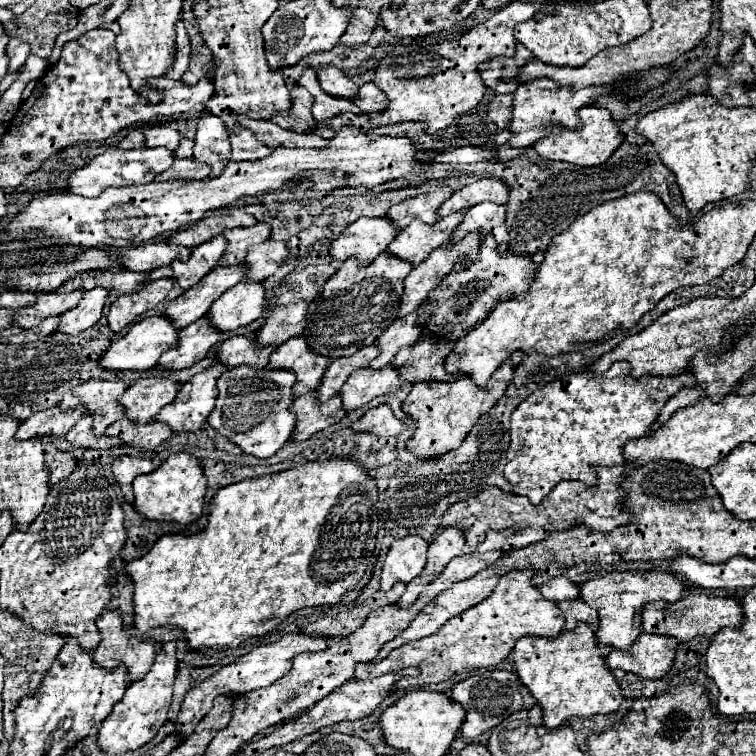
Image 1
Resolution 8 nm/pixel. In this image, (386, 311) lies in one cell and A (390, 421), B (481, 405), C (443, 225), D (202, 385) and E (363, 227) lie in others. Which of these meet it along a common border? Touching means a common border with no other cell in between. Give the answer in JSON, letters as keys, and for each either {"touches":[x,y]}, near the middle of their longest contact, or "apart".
{"A":"apart","B":"apart","C":{"touches":[398,258]},"D":"apart","E":{"touches":[357,261]}}

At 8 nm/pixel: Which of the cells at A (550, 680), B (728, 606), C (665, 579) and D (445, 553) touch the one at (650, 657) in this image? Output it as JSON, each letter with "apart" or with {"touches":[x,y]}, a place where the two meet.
{"A":{"touches":[606,663]},"B":{"touches":[663,635]},"C":{"touches":[629,647]},"D":"apart"}

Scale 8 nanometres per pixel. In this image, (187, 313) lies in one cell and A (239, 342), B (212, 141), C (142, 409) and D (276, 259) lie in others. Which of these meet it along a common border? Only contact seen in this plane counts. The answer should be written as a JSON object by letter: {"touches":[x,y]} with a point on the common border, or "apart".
{"A":"apart","B":"apart","C":"apart","D":{"touches":[245,272]}}

